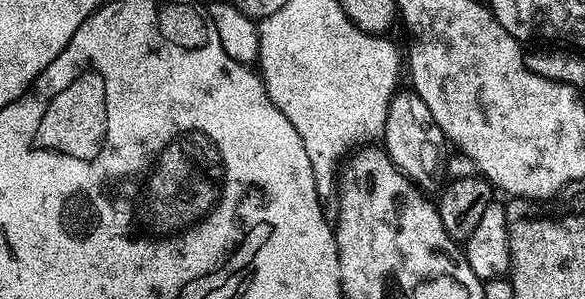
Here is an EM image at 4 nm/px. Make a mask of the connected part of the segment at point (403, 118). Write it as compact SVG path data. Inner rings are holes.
M413 90L406 91L396 91L387 105L387 121L383 127L381 144L387 157L420 189L427 190L431 179L443 168L445 137L441 126L433 122L429 106L425 106L425 102L421 102L421 98Z

